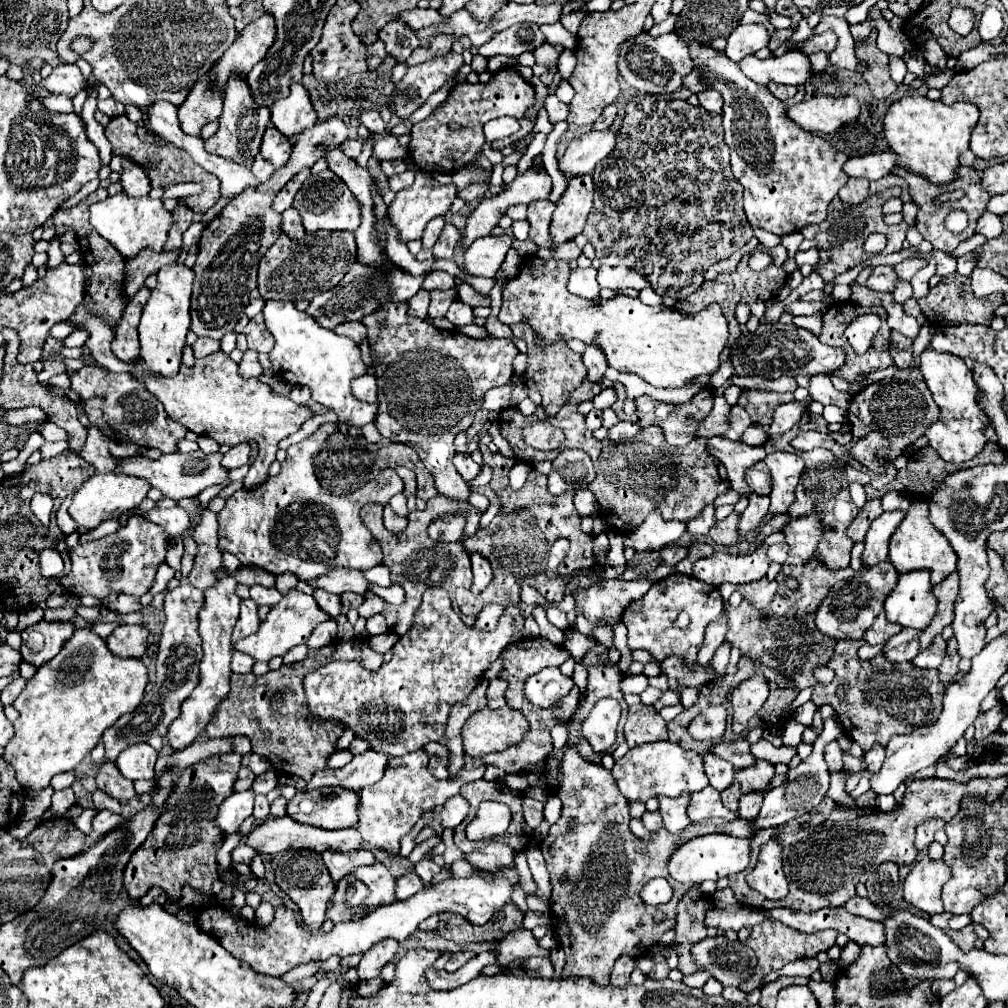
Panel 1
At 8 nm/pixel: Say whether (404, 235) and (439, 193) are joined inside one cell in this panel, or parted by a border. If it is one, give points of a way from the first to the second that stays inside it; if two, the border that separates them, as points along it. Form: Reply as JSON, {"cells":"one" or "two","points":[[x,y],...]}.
{"cells":"one","points":[[417,224]]}

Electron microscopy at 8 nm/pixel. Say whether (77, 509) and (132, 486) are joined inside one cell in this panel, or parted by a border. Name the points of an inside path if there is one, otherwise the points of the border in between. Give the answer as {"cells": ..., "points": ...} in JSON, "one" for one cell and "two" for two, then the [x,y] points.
{"cells":"one","points":[[104,496]]}

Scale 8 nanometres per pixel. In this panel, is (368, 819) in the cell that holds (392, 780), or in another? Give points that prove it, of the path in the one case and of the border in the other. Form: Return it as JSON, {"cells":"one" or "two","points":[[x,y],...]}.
{"cells":"one","points":[[384,800]]}

